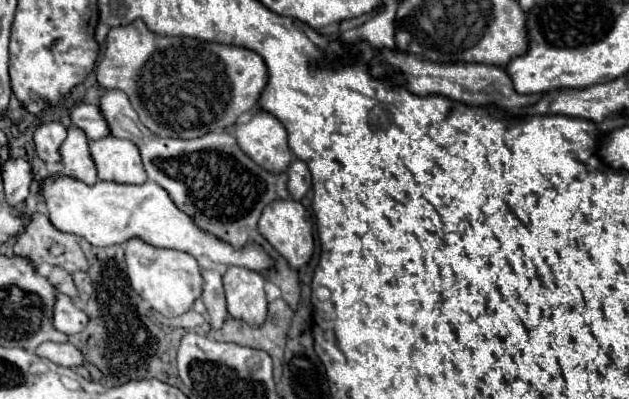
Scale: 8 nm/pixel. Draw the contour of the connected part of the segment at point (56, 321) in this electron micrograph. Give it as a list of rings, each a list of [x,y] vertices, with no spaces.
[[[59,293],[55,297],[55,307],[53,307],[53,327],[65,335],[73,335],[83,331],[87,325],[87,315],[73,305],[67,295]]]

